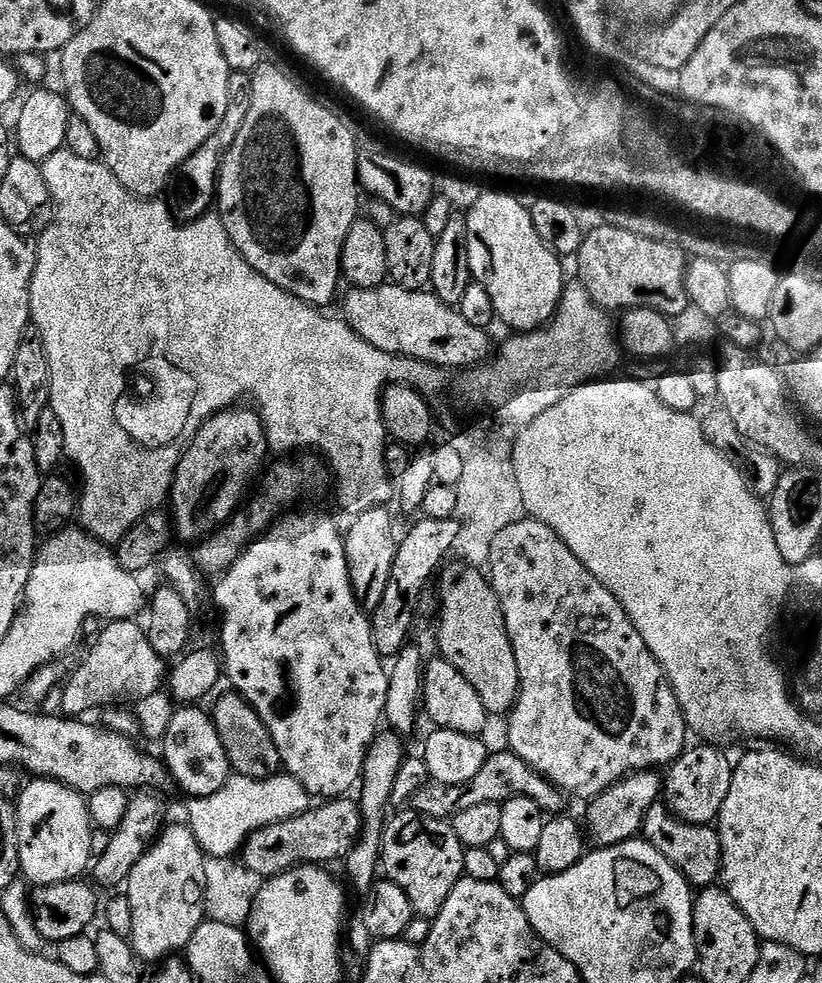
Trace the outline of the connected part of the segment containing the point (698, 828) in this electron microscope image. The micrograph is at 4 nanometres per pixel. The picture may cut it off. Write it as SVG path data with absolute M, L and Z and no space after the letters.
M657 802L650 806L645 816L642 836L687 878L693 889L703 890L717 883L722 872L722 846L719 831L715 827L688 824L679 816L672 815L667 804Z

